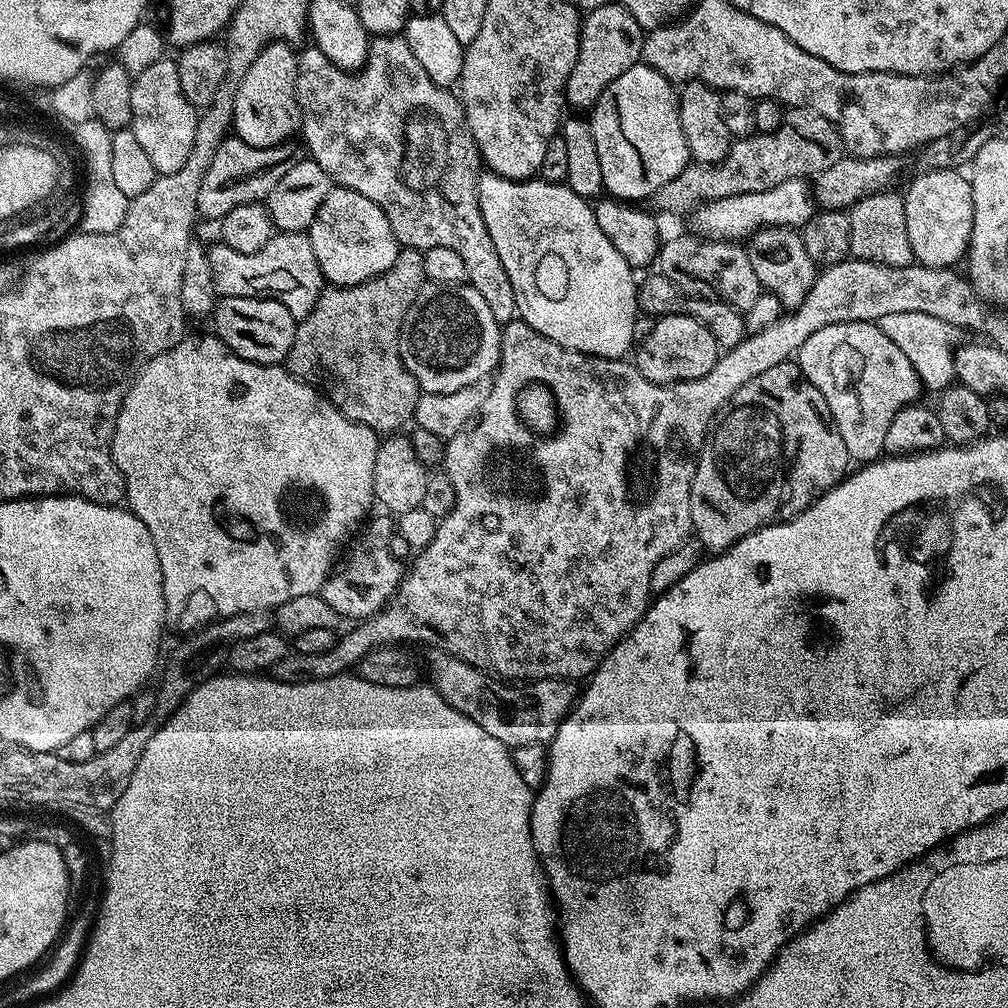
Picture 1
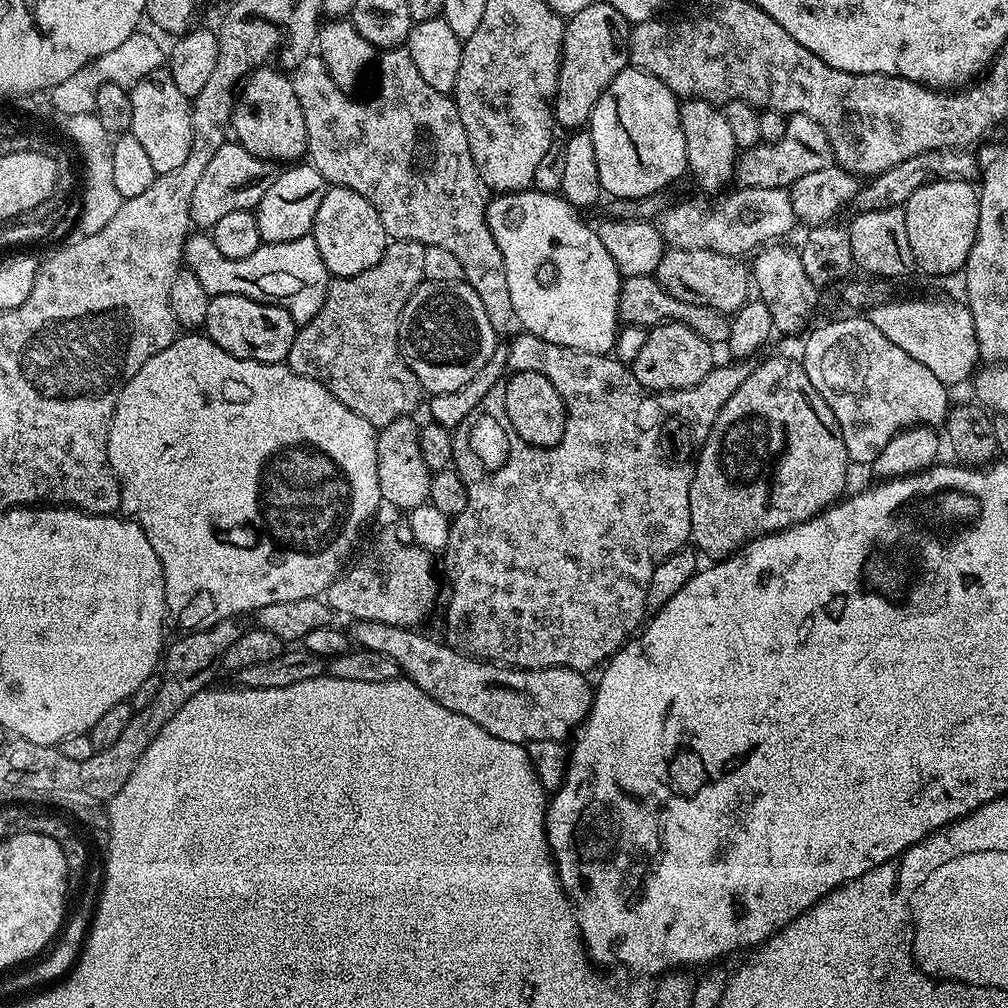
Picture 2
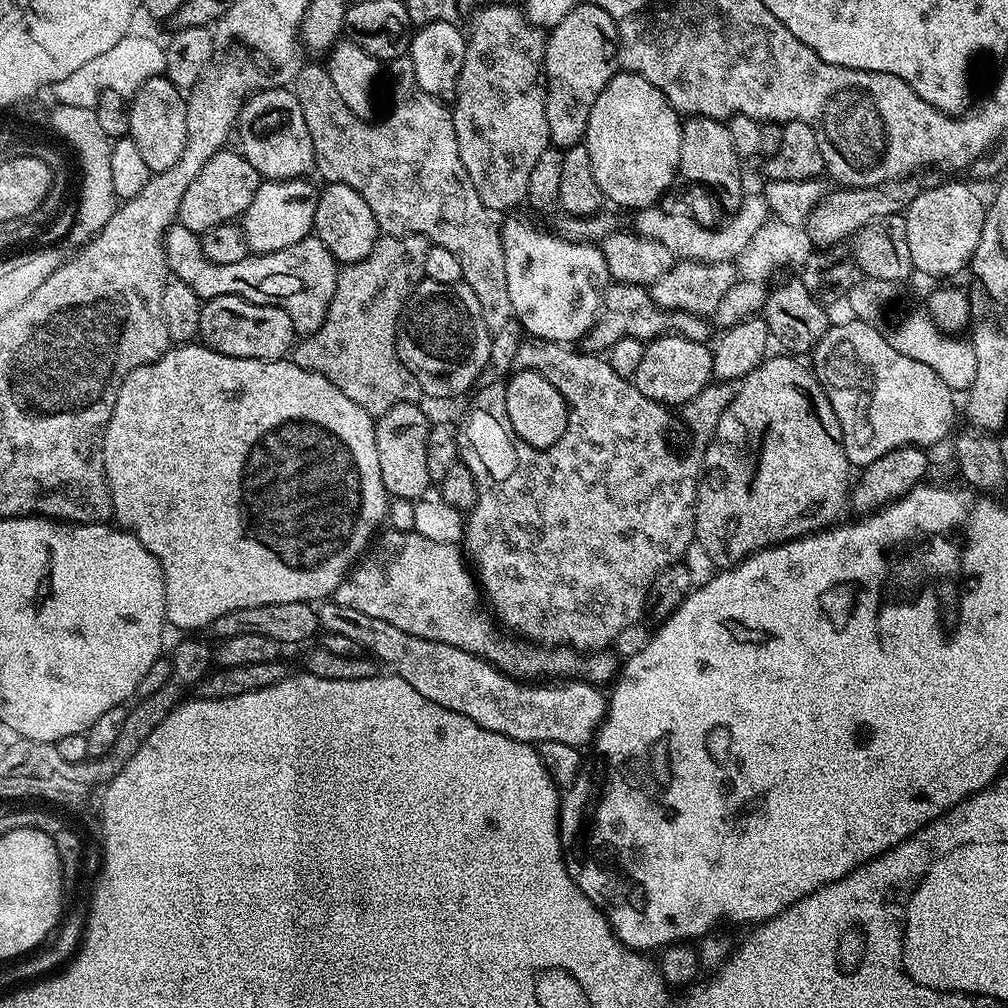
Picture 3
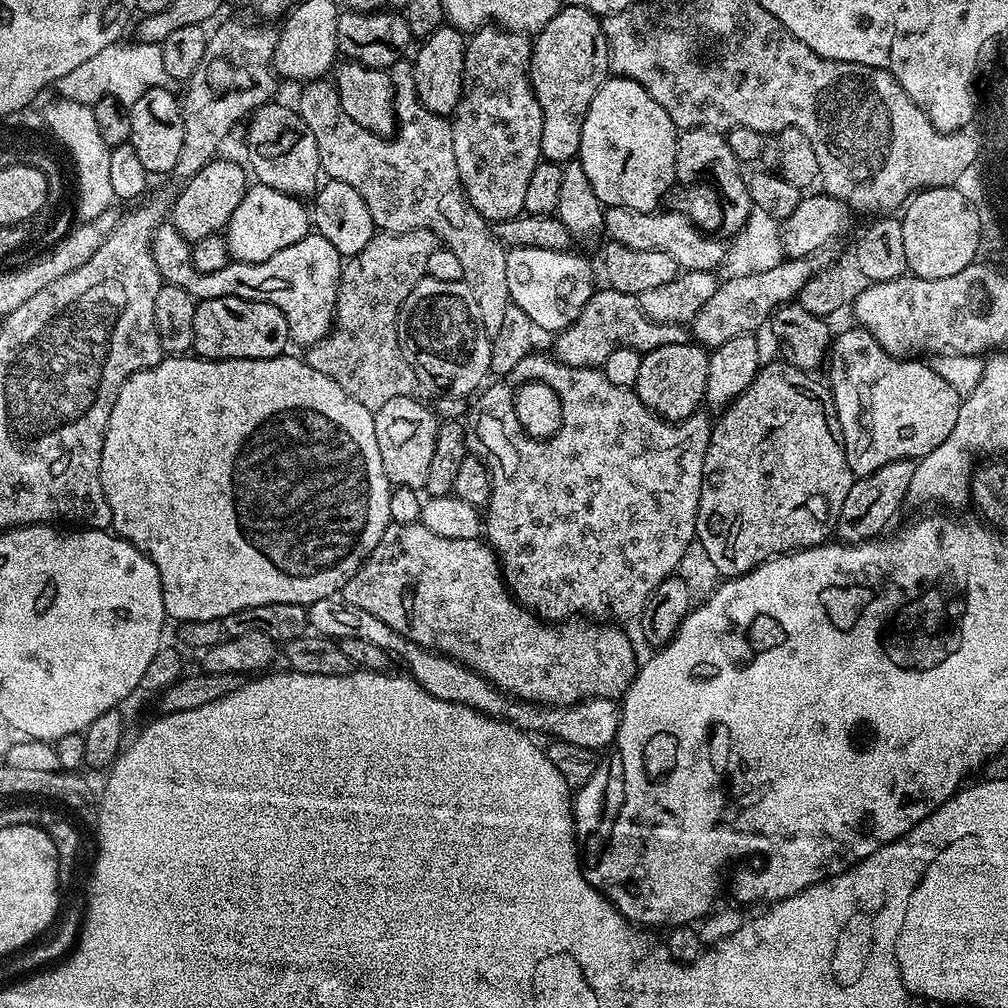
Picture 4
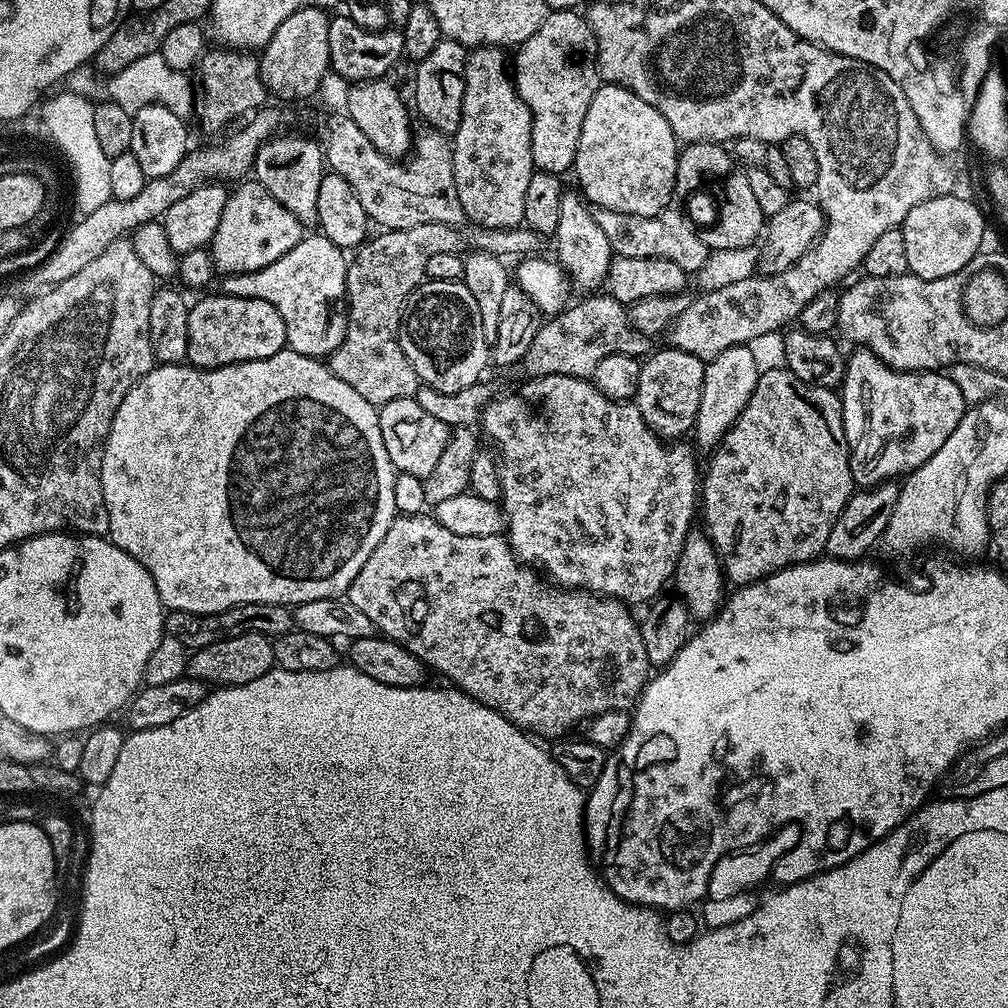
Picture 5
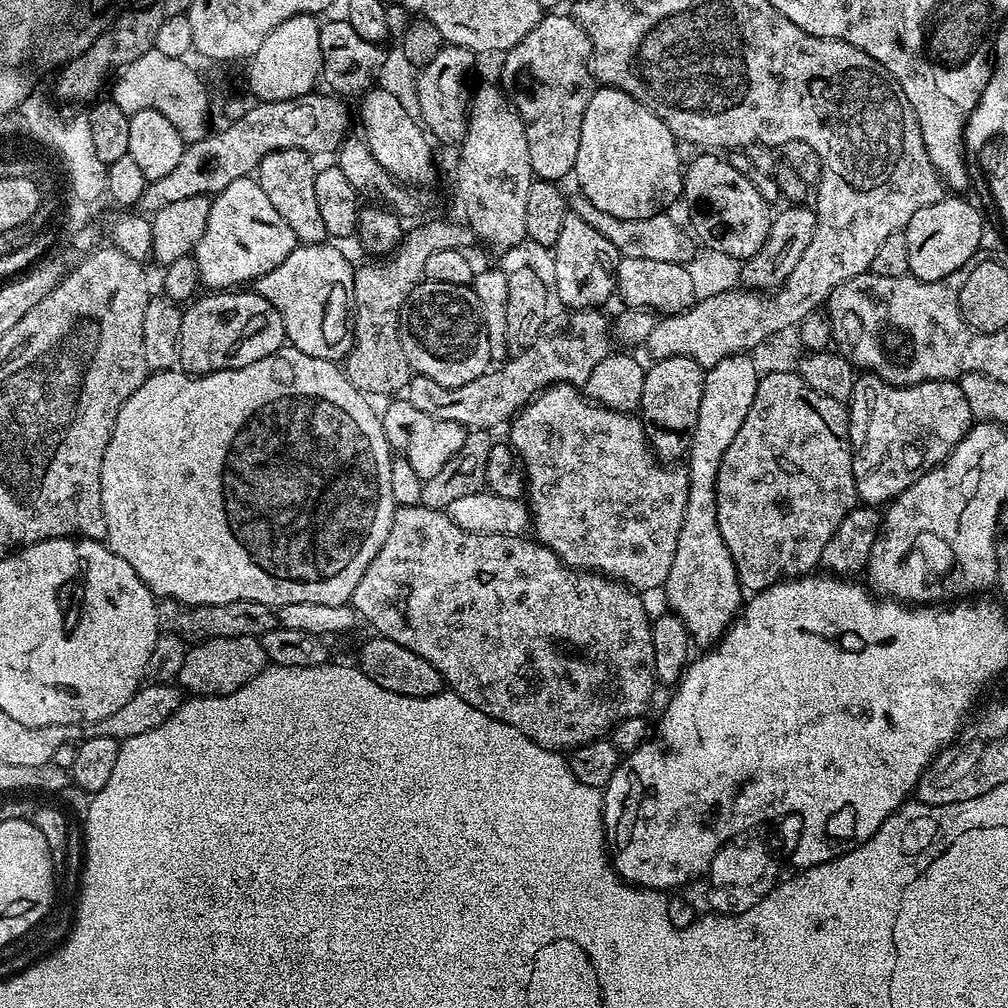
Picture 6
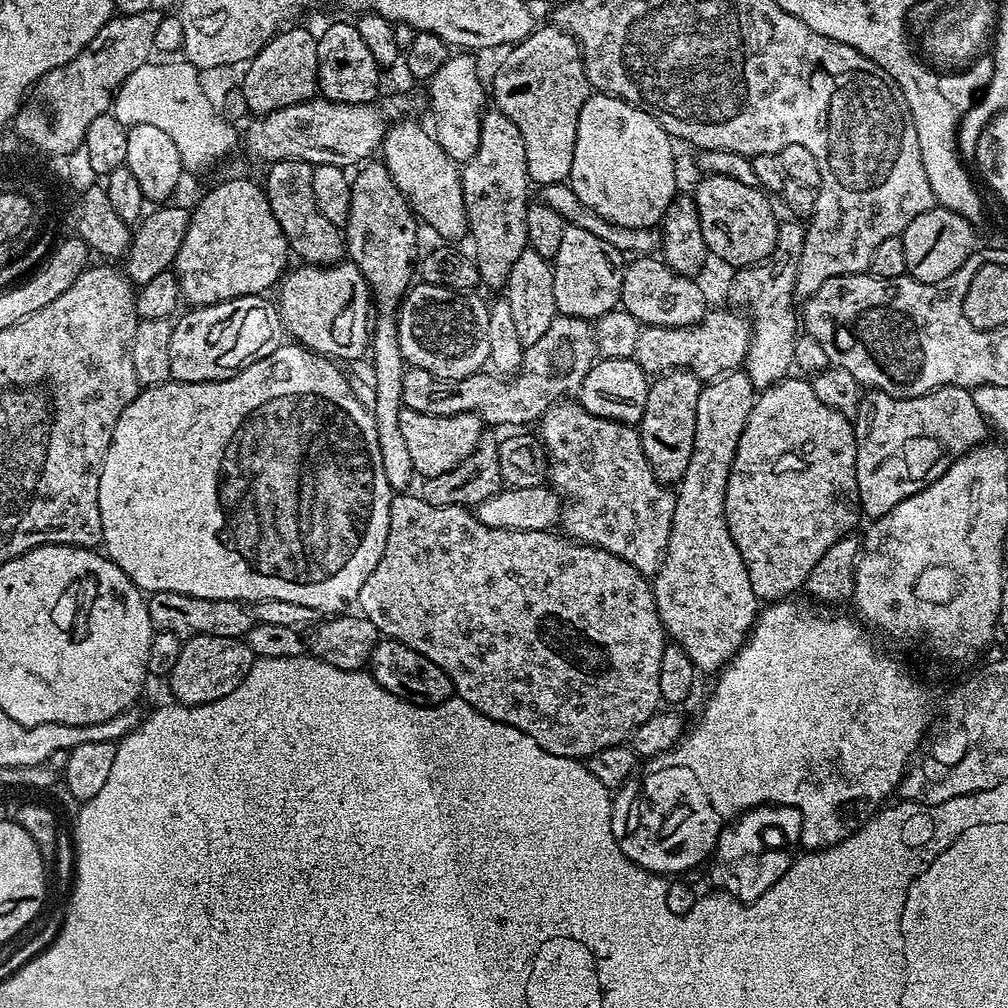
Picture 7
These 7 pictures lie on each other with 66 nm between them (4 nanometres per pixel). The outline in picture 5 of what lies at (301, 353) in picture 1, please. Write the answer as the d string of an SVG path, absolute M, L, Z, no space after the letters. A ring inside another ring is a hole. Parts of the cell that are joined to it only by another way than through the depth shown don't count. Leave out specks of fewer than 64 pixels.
M426 222L409 228L394 228L381 231L381 236L373 235L365 239L354 255L348 260L348 273L346 274L346 334L342 342L332 355L327 357L328 369L346 386L358 390L366 402L377 406L386 402L394 402L394 398L415 397L416 392L422 387L420 379L416 376L414 366L406 358L406 354L400 345L400 321L404 305L408 303L408 295L419 288L426 279L426 262L430 262L433 254L460 254L465 251L464 236L459 227L451 224L439 224L438 222Z

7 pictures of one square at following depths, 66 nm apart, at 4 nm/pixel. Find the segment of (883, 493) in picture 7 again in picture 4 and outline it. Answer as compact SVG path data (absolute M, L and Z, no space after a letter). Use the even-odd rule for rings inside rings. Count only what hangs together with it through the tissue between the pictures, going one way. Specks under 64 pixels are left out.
M851 326L845 332L837 331L827 361L827 383L830 385L832 401L838 410L838 422L842 426L842 438L846 450L846 462L850 466L853 477L874 474L888 462L895 460L919 461L920 457L930 454L946 438L950 438L950 430L954 430L954 422L958 422L958 410L962 397L942 377L934 374L931 363L920 358L901 358L891 356L865 328Z

